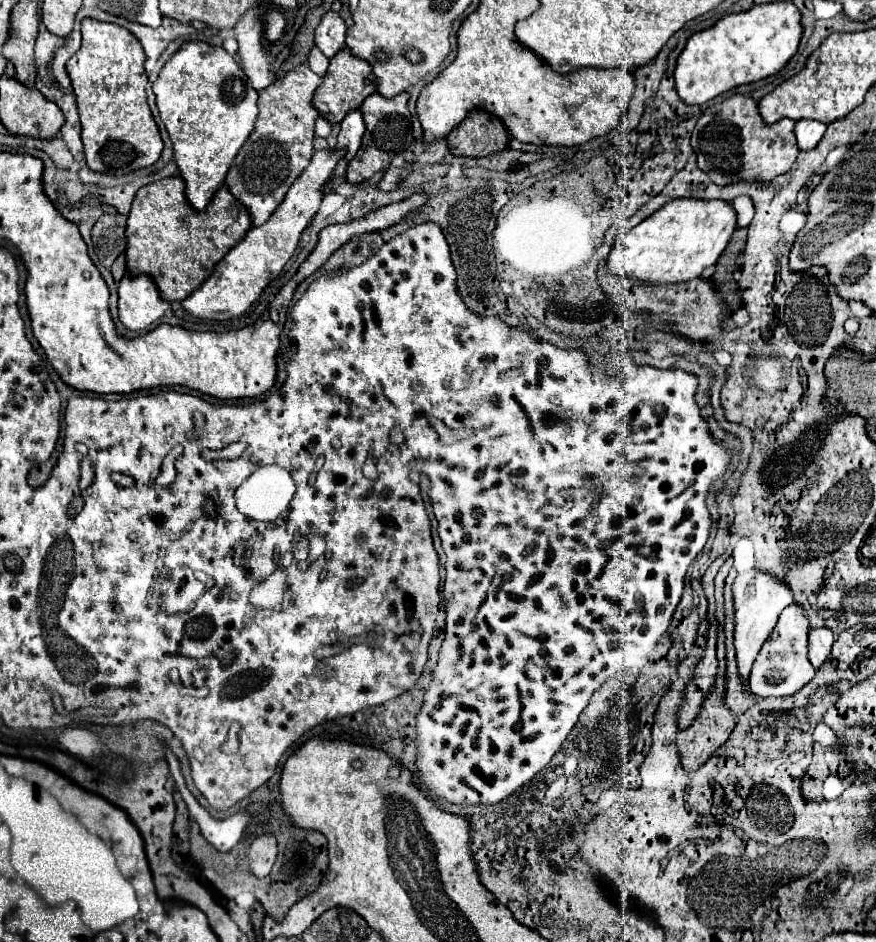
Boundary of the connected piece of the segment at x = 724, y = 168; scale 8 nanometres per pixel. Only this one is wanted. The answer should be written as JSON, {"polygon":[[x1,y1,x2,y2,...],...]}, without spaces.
{"polygon":[[733,95,719,105,709,107,697,121,691,133,691,149,697,155,697,165,717,185,733,185,739,181,769,183,777,175,791,169,799,147,793,133,795,121,781,119,765,125,759,117,757,103,745,95]]}

